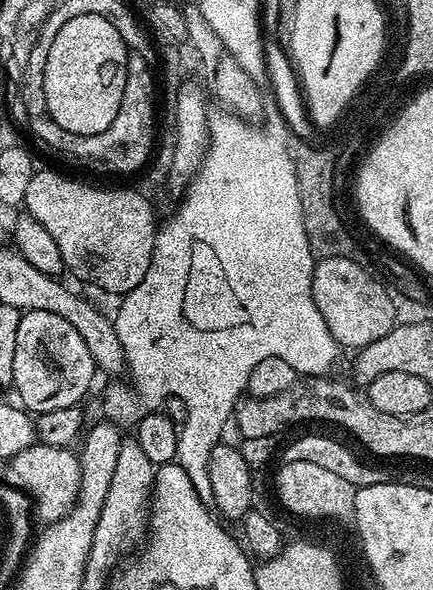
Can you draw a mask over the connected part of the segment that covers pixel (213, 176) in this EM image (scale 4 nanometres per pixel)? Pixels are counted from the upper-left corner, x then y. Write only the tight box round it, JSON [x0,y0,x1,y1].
[103,112,341,503]

